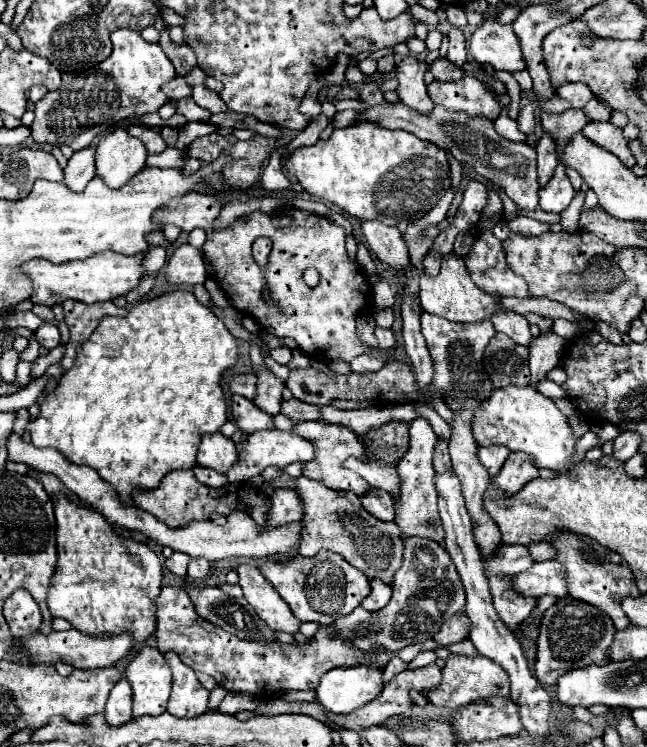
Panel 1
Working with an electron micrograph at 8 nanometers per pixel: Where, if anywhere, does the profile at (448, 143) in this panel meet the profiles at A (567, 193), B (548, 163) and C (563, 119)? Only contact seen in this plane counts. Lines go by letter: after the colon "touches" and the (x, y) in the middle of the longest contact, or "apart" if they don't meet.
A: touches (538, 197)
B: touches (536, 167)
C: apart

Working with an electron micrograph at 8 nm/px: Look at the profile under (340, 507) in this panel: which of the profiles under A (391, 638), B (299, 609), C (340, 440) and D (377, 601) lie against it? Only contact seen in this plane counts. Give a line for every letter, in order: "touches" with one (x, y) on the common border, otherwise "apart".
A: touches (400, 563)
B: touches (339, 555)
C: touches (330, 487)
D: touches (381, 580)

